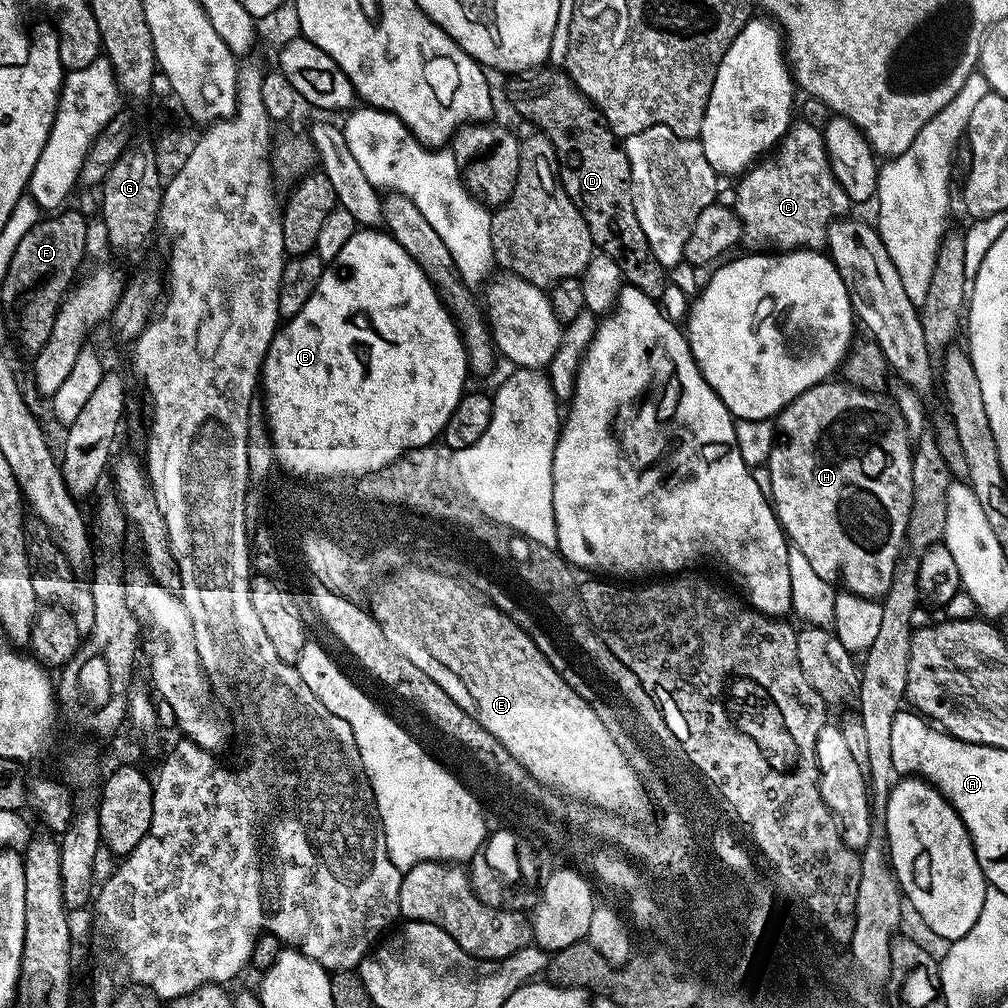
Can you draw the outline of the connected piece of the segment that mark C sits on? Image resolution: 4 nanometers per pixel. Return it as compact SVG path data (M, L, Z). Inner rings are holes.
M797 119L788 133L776 145L767 158L752 165L739 177L736 188L734 211L740 219L742 244L745 249L764 254L769 250L820 250L825 247L828 238L828 226L833 220L843 217L850 201L847 191L836 180L828 161L828 147L824 145L821 129Z

